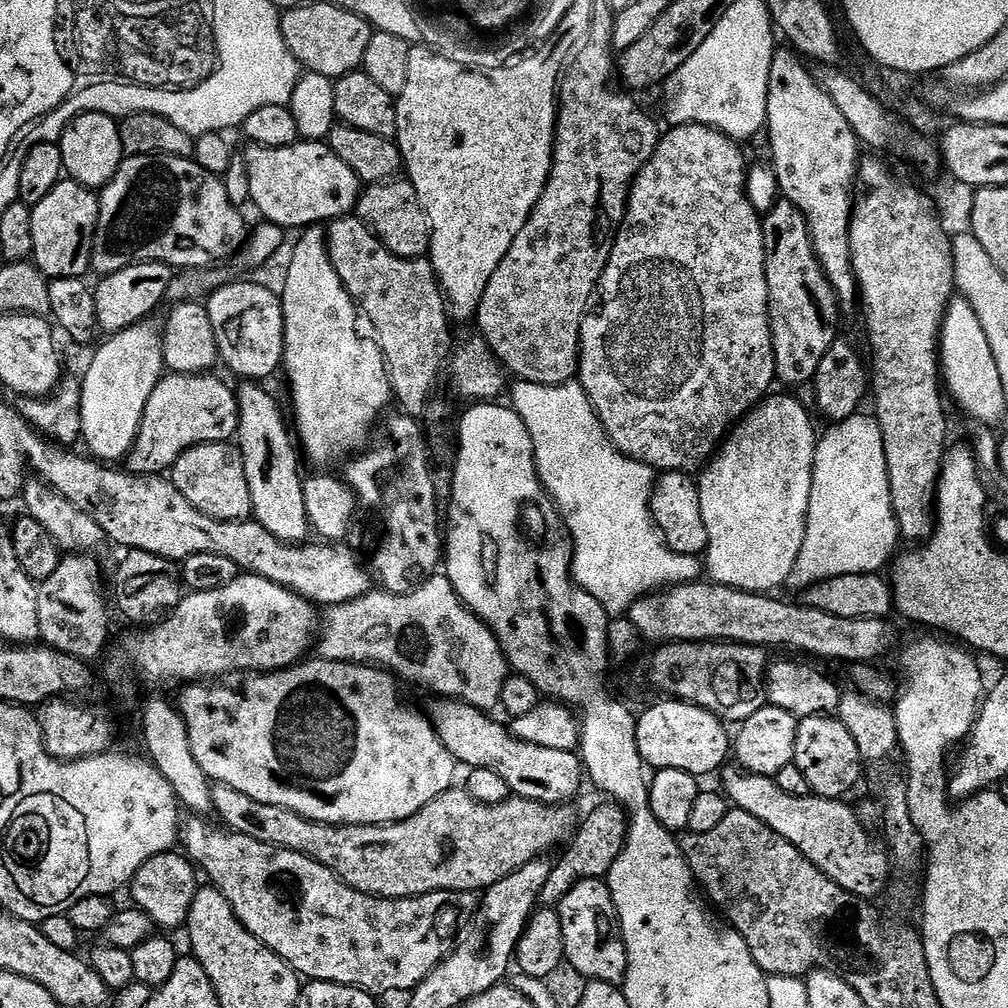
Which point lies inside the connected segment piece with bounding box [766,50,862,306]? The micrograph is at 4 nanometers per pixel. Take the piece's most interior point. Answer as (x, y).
(815, 152)

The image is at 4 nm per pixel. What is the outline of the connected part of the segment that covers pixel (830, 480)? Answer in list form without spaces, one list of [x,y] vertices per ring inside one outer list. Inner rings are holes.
[[[857,414],[835,421],[817,439],[805,538],[802,540],[796,567],[789,574],[789,585],[811,586],[822,580],[842,578],[842,574],[879,573],[884,570],[880,568],[887,569],[897,555],[896,543],[901,543],[902,537],[890,494],[890,474],[886,470],[886,446],[882,442],[882,426],[878,426],[875,415],[864,415]]]

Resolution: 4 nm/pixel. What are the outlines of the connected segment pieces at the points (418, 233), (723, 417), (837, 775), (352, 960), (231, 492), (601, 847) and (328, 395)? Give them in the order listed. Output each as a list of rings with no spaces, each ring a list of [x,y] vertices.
[[[393,178],[367,185],[361,191],[354,215],[396,256],[401,256],[404,260],[419,260],[429,255],[432,231],[428,225],[428,216],[408,179]]]
[[[677,124],[669,127],[667,131],[661,135],[654,154],[632,182],[632,191],[628,193],[628,207],[624,214],[624,222],[620,225],[618,231],[615,233],[614,239],[611,241],[612,253],[608,259],[608,265],[604,267],[604,272],[600,275],[598,303],[595,305],[595,308],[597,307],[596,313],[594,313],[594,308],[591,314],[585,315],[582,326],[580,327],[580,370],[578,373],[578,382],[584,387],[585,394],[590,398],[592,409],[599,414],[606,434],[612,439],[612,445],[614,445],[620,453],[624,456],[629,456],[631,460],[636,461],[637,465],[644,466],[644,464],[649,464],[652,468],[660,468],[659,471],[661,473],[686,472],[692,474],[697,470],[703,469],[705,465],[708,464],[713,453],[717,451],[718,442],[723,441],[725,437],[729,435],[733,425],[747,416],[757,404],[773,391],[772,384],[774,385],[774,381],[776,380],[772,327],[768,321],[768,287],[766,286],[766,266],[764,265],[764,225],[762,223],[761,213],[754,210],[754,206],[748,197],[748,170],[750,164],[749,161],[744,161],[744,152],[740,148],[743,147],[741,147],[737,141],[731,140],[726,134],[722,134],[718,130],[707,128],[701,124]]]
[[[835,715],[805,716],[799,721],[798,738],[794,742],[794,763],[798,770],[802,770],[806,782],[810,782],[812,795],[822,798],[839,800],[847,797],[847,792],[862,780],[858,745]]]
[[[195,814],[183,821],[178,833],[183,855],[203,875],[204,872],[208,875],[207,883],[218,889],[226,902],[230,902],[242,926],[246,926],[246,930],[250,930],[258,942],[278,954],[278,958],[285,960],[297,976],[305,981],[345,984],[373,994],[411,993],[449,956],[456,946],[466,917],[478,904],[475,892],[427,892],[421,896],[403,896],[397,900],[371,896],[368,892],[354,890],[326,866],[322,866],[322,862],[306,854],[270,846],[266,842],[258,842],[258,838],[246,838],[237,832],[225,831],[220,826],[215,828],[208,822],[205,817]]]
[[[235,443],[195,444],[172,463],[172,485],[202,514],[215,520],[247,520],[252,514],[250,486],[246,482],[246,466]]]
[[[615,802],[607,803],[598,805],[581,824],[579,821],[574,835],[567,841],[566,847],[563,849],[565,852],[561,854],[560,861],[555,861],[552,864],[550,878],[546,878],[546,886],[542,886],[541,905],[559,905],[560,899],[566,894],[570,894],[570,890],[576,885],[577,880],[595,880],[607,877],[618,854],[622,854],[624,843],[628,837],[630,816],[621,805]]]
[[[313,226],[303,229],[299,236],[300,241],[293,246],[292,257],[288,260],[288,273],[284,276],[284,292],[282,291],[282,372],[283,375],[288,375],[288,384],[292,387],[292,408],[296,411],[296,428],[300,431],[298,444],[303,455],[308,455],[316,464],[332,464],[335,460],[343,461],[349,454],[359,453],[369,443],[382,414],[389,411],[388,403],[393,403],[392,383],[379,343],[372,338],[367,340],[356,325],[358,305],[346,290],[338,270],[334,270],[325,229]]]

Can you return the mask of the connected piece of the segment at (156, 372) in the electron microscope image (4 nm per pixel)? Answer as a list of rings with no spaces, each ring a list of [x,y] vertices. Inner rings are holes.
[[[141,321],[107,337],[107,341],[95,349],[90,371],[81,381],[82,440],[89,448],[87,451],[103,463],[112,464],[127,457],[154,386],[164,375],[163,333],[158,324],[152,323]]]

